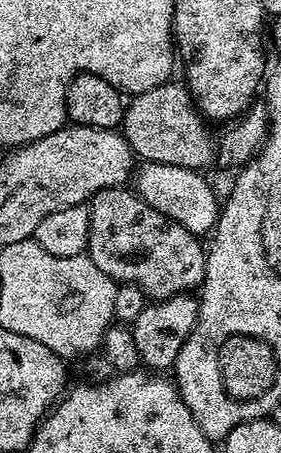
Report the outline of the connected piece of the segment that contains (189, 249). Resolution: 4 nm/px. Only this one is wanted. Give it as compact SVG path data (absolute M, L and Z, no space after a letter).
M126 188L97 190L90 199L88 256L115 283L140 287L147 299L161 300L194 292L206 274L206 250L199 235L188 232Z

